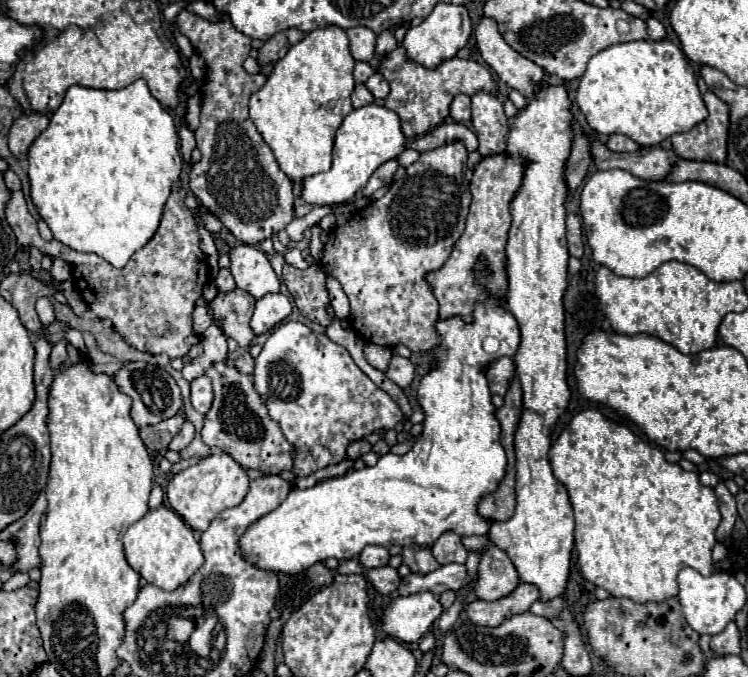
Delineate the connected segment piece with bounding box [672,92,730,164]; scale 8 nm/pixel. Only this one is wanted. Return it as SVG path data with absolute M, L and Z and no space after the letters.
M712 92L704 94L708 118L696 124L692 130L672 136L672 150L684 160L706 160L722 164L726 160L728 140L728 106Z

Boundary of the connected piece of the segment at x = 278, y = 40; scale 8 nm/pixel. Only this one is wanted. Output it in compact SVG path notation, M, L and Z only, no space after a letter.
M282 30L280 34L274 34L260 48L258 62L264 66L268 62L276 62L278 58L284 58L284 54L294 46L294 38L296 38L296 42L300 42L304 36L306 36L306 32L302 32L302 30Z

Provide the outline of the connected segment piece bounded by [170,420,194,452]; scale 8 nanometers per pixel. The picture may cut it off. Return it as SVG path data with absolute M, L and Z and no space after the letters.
M186 420L186 422L184 422L184 426L182 426L182 430L180 430L180 434L172 440L170 450L176 450L176 452L184 450L184 448L192 442L192 438L194 438L194 424Z

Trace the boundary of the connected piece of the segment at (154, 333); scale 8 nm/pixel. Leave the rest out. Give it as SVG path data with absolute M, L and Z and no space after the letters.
M172 190L158 232L154 238L140 248L124 268L114 268L96 254L82 254L58 240L42 240L38 234L36 220L26 208L22 192L14 192L6 206L6 220L12 226L22 246L34 246L42 254L62 258L74 268L74 282L88 304L98 316L114 324L122 338L148 354L168 354L170 358L182 358L192 344L200 338L192 332L192 312L196 300L202 296L204 284L210 282L206 256L200 250L200 234L192 212L184 204L184 190Z

